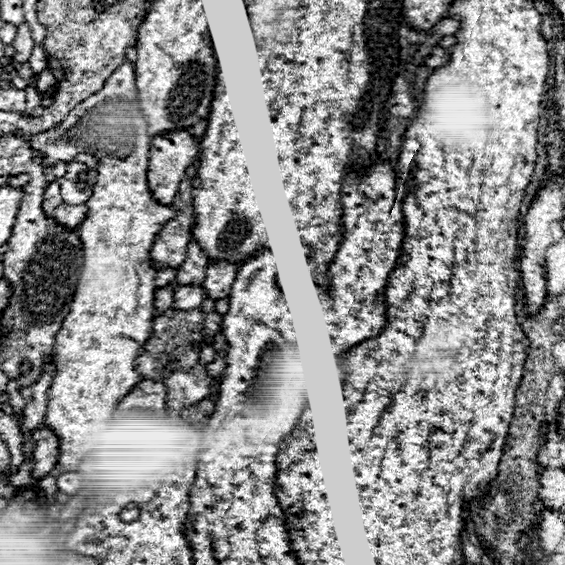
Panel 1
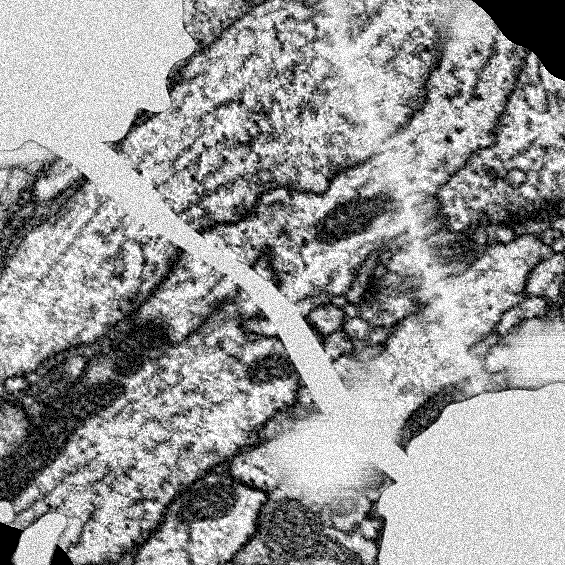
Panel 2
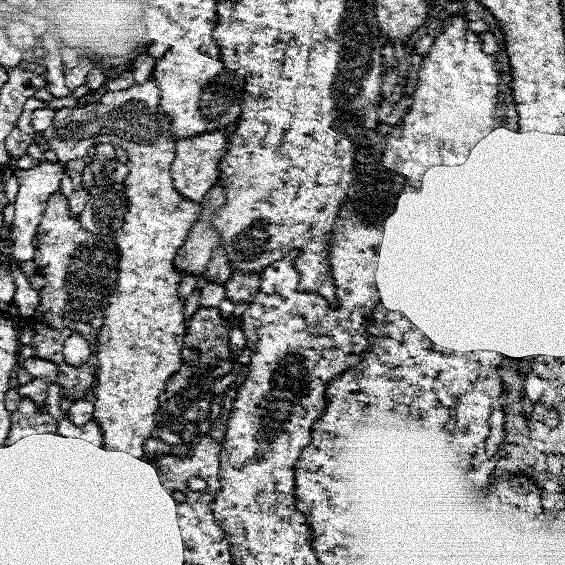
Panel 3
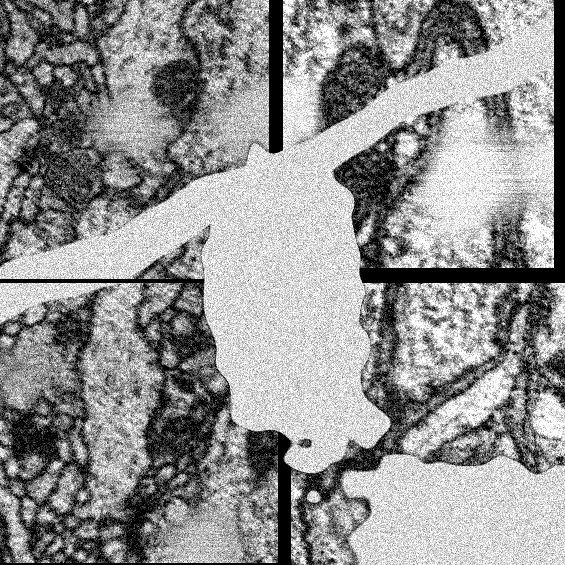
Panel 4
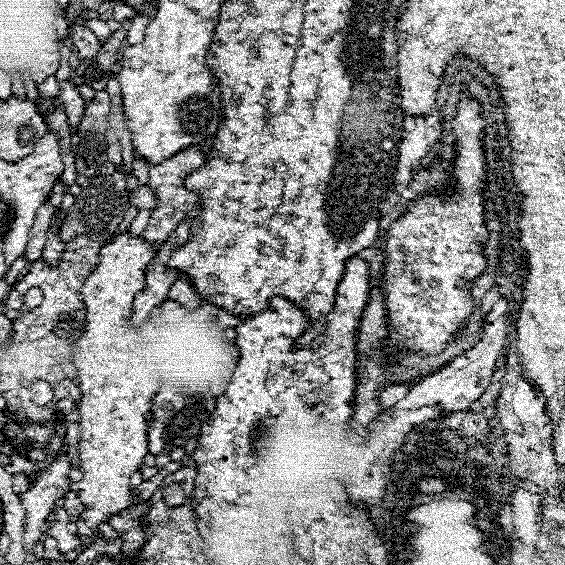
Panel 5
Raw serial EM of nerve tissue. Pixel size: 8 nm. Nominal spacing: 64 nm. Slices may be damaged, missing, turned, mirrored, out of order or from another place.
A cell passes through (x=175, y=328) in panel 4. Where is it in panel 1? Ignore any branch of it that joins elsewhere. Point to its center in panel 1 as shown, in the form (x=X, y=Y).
(x=186, y=297)

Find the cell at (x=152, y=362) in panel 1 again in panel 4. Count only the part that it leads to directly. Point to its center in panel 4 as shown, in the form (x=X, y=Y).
(x=209, y=363)

